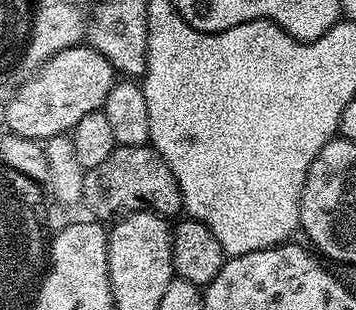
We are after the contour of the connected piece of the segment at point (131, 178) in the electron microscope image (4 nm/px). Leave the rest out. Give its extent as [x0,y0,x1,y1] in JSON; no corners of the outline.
[81,144,184,222]

